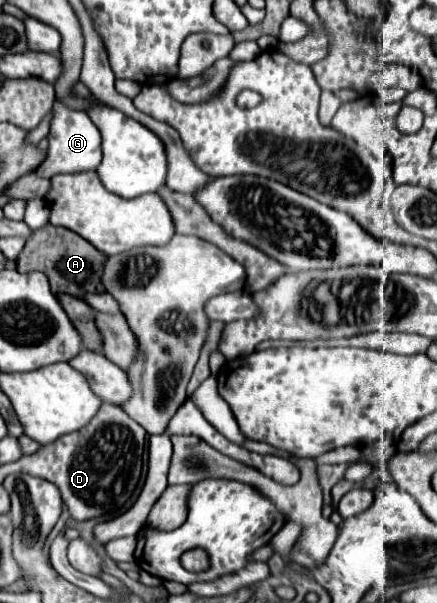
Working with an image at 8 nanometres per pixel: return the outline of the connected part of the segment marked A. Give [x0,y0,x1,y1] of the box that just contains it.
[17,225,107,299]

